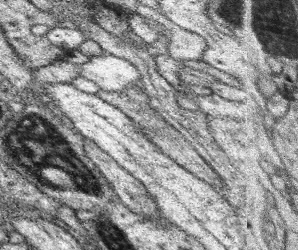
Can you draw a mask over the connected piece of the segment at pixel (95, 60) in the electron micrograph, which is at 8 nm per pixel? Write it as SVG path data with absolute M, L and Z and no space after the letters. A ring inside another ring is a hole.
M110 53L88 57L85 66L80 66L79 76L91 80L99 90L119 91L129 82L139 80L139 72L128 60L117 58Z

